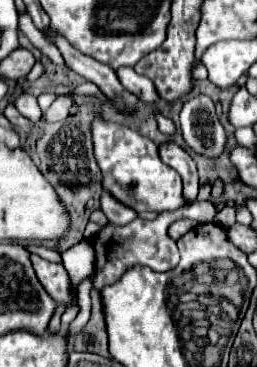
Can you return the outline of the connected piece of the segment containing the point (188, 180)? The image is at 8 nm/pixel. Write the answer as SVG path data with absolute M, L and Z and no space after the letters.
M163 142L159 144L159 158L171 166L173 170L177 170L177 174L183 180L183 196L187 200L195 200L197 198L197 190L199 190L199 174L197 174L197 166L193 162L193 158L175 142Z

